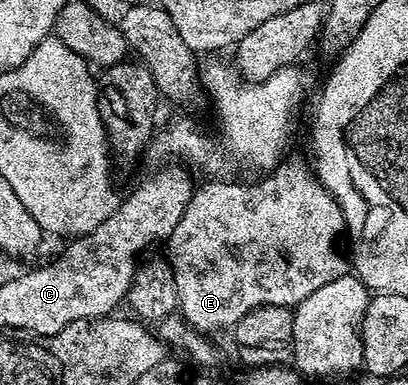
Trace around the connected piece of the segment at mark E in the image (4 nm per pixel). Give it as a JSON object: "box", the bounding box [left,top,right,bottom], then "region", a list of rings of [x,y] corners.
{"box":[167,158,346,334],"region":[[[286,158],[272,172],[261,179],[265,180],[253,185],[233,184],[237,182],[209,182],[206,188],[198,187],[194,191],[191,202],[187,202],[187,210],[183,214],[183,218],[179,218],[179,226],[175,226],[175,230],[171,230],[169,235],[167,259],[177,279],[179,312],[188,324],[194,324],[200,332],[218,334],[217,332],[223,331],[224,328],[232,330],[252,308],[258,308],[264,304],[278,304],[284,308],[292,309],[299,302],[303,302],[303,298],[307,298],[307,294],[315,294],[315,290],[319,290],[319,286],[327,286],[327,282],[346,275],[345,260],[337,253],[337,235],[340,232],[342,235],[345,228],[345,215],[339,202],[317,179],[317,173],[313,171],[312,167],[306,161],[304,164],[301,160]]]}

